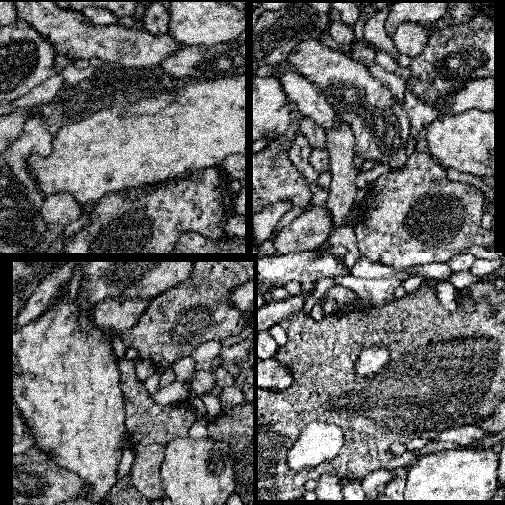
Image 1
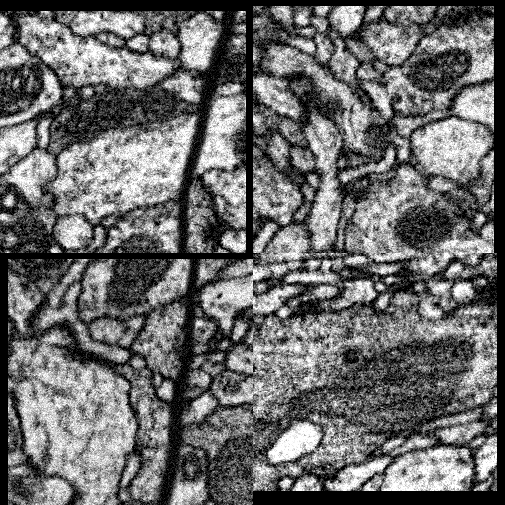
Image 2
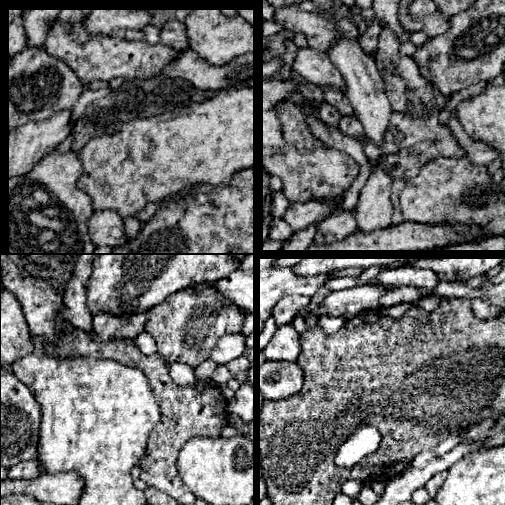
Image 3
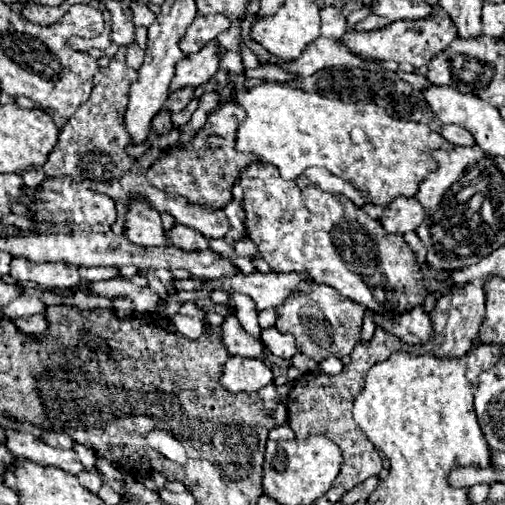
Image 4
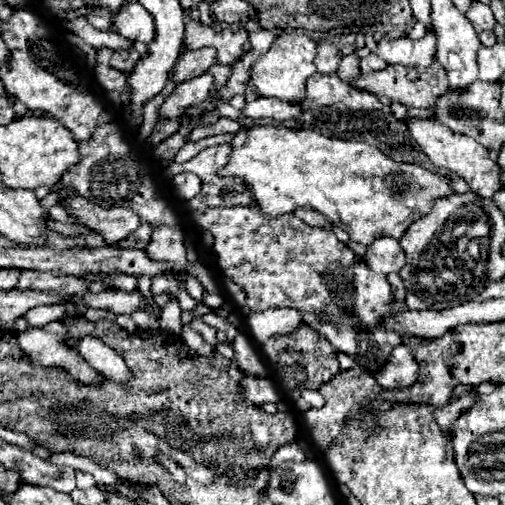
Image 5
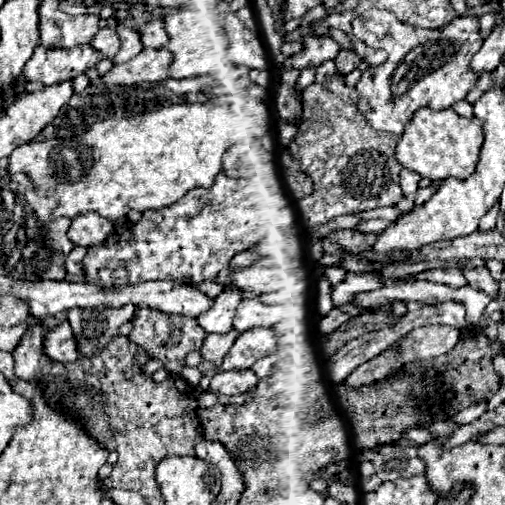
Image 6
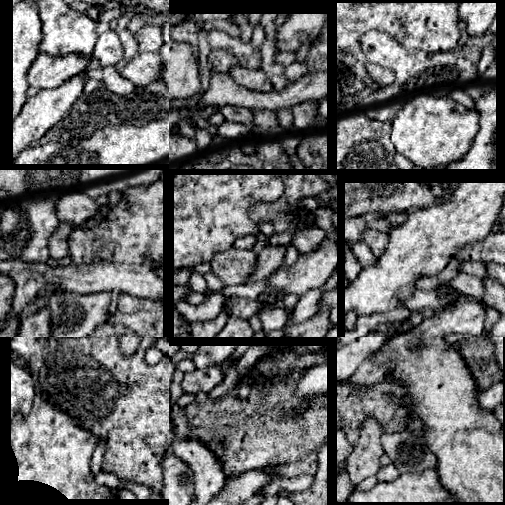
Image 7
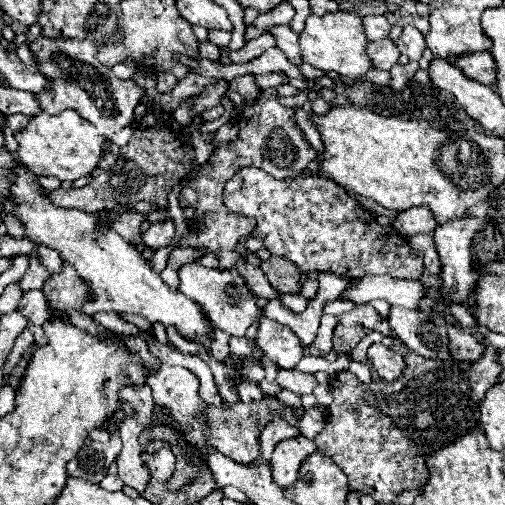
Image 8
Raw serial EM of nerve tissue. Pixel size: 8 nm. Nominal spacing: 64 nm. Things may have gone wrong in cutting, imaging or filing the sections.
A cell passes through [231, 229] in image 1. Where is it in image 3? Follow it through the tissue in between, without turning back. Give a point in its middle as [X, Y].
[300, 215]

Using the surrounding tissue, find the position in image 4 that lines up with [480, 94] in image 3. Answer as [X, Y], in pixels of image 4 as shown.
[28, 111]

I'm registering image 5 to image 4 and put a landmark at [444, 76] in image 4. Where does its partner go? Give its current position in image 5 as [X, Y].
[434, 117]

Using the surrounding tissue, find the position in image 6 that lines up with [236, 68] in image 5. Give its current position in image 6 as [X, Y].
[245, 30]

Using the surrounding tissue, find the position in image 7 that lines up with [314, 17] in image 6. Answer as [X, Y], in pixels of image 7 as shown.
[319, 44]

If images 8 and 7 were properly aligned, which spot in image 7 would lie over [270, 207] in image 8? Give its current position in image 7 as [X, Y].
[236, 198]

